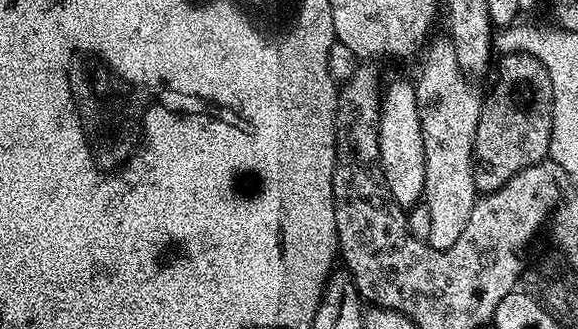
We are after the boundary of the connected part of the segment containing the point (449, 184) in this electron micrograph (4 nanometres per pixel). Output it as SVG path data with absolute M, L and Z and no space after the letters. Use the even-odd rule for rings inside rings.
M450 38L434 39L426 44L425 54L422 56L423 68L419 71L419 79L414 80L414 85L417 93L417 113L421 117L421 133L425 141L425 189L422 202L426 203L429 209L431 228L426 242L430 243L433 249L444 251L449 249L449 245L456 243L457 237L465 233L469 213L473 213L477 198L473 181L473 145L483 105L481 95L475 92L474 85L470 83L472 80L468 72L463 71L461 65L457 65L457 53Z

